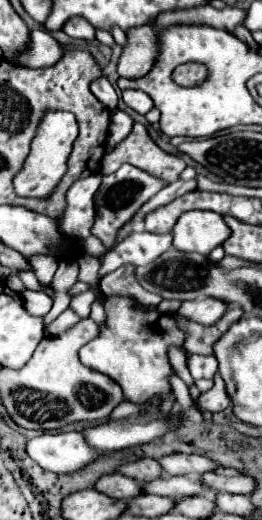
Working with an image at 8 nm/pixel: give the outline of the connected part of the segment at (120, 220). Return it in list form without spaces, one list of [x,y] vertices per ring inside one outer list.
[[[123,164],[117,172],[113,174],[107,174],[103,176],[101,180],[101,186],[99,190],[95,192],[93,200],[95,200],[95,210],[97,210],[97,218],[95,218],[95,224],[91,228],[93,236],[97,236],[103,246],[107,250],[111,250],[115,246],[115,240],[117,240],[117,234],[119,234],[119,228],[123,228],[123,224],[127,224],[135,214],[137,210],[151,198],[155,196],[165,184],[153,176],[149,176],[147,172],[131,166],[131,164]]]

